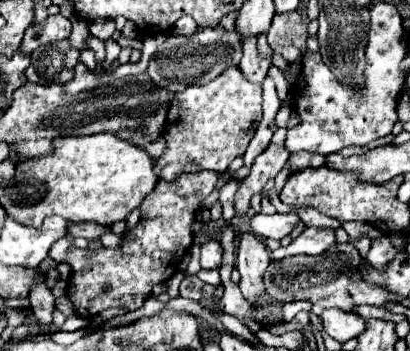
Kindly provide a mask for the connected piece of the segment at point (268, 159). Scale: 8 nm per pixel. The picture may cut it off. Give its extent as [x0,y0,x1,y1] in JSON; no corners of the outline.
[235,144,289,214]

